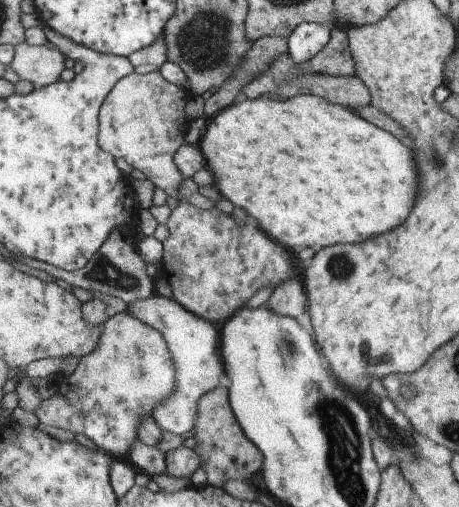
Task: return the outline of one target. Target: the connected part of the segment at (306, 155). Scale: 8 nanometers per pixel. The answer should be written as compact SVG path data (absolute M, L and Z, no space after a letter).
M281 94L267 95L267 97L263 96L255 100L241 98L237 103L208 120L207 130L200 147L207 159L209 169L215 175L214 184L222 197L233 205L243 208L248 213L249 219L253 219L253 223L271 235L272 239L279 241L285 248L295 249L295 251L304 248L318 250L329 247L329 245L337 245L337 243L363 243L375 235L383 235L387 231L397 229L411 215L417 195L419 195L419 187L421 187L415 153L407 145L403 145L398 137L365 120L357 111L328 102L325 98L320 98L315 94L297 94L292 98L283 97Z

